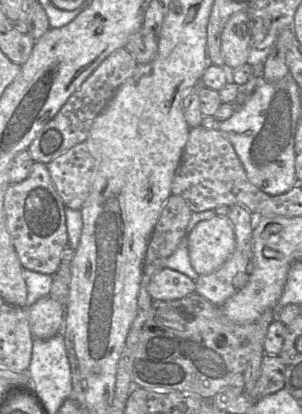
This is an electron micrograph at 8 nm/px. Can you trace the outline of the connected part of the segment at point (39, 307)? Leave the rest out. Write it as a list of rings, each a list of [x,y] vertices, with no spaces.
[[[50,295],[41,297],[27,308],[33,338],[49,339],[64,332],[66,308]]]

